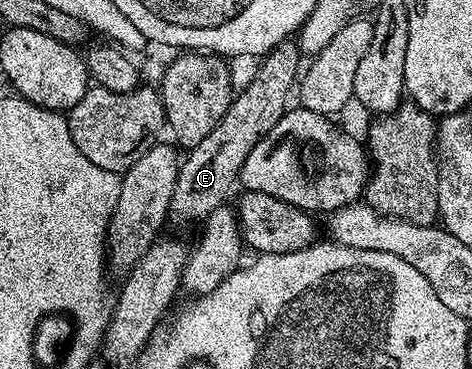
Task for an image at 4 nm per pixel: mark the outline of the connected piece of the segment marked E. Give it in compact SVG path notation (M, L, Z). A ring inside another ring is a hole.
M292 40L285 41L260 58L258 65L261 66L254 71L245 90L242 93L240 90L227 107L227 115L223 115L223 119L215 123L215 131L211 131L211 135L207 135L207 139L203 139L199 147L184 154L169 204L169 216L174 222L204 222L209 213L215 211L215 207L226 204L228 197L225 196L232 191L233 184L238 184L243 163L247 155L251 155L251 147L262 141L271 127L275 127L275 123L279 123L279 119L286 113L290 104L289 92L292 89L294 92L299 81L299 70L303 65L300 48Z

